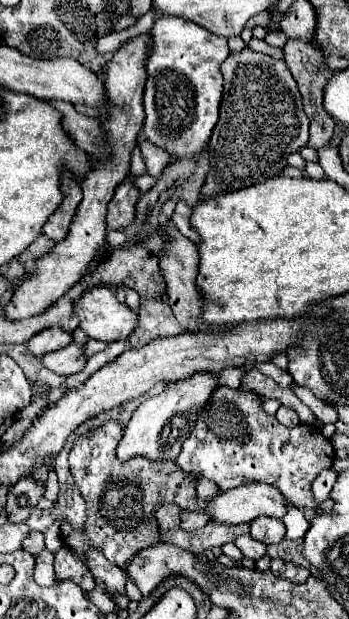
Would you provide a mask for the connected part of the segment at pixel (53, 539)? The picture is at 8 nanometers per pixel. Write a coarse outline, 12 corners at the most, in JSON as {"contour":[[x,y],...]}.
{"contour":[[53,524],[45,530],[45,546],[57,552],[63,546],[59,526]]}

